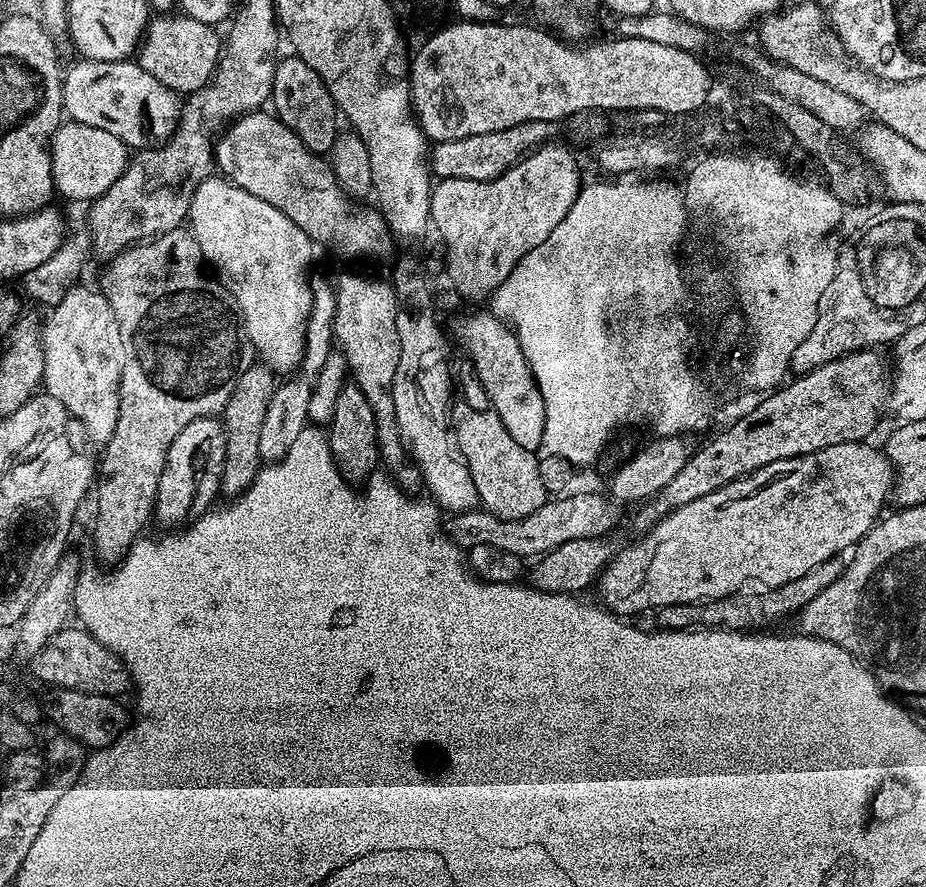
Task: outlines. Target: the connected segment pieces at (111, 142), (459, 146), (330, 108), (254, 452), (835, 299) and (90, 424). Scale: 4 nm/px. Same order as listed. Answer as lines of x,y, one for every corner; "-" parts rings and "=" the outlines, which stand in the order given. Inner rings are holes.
76,120
61,123
52,135
52,182
57,193
68,200
99,199
123,174
130,163
130,149
114,134
97,130
94,126
80,124
=
527,120
506,130
490,134
471,135
470,138
439,141
429,153
429,169
437,179
466,178
474,181
494,180
521,158
538,147
553,141
560,128
557,121
=
288,54
288,57
277,59
276,69
274,70
274,82
272,83
272,95
270,97
270,108
274,115
283,122
294,134
298,134
300,141
317,154
331,153
334,142
338,135
338,127
336,128
336,116
338,120
338,109
334,98
330,94
330,90
326,90
326,86
322,82
322,78
318,78
318,74
310,66
306,66
306,62
295,54
=
262,362
251,363
242,377
238,378
238,385
230,394
230,399
222,413
225,442
224,464
222,466
222,488
228,496
237,496
253,483
262,467
259,439
262,434
262,425
265,422
268,401
275,392
276,374
268,365
=
843,241
839,248
834,279
826,286
825,293
818,302
817,319
809,337
794,350
791,371
803,374
850,353
882,348
882,345
888,343
894,344
909,327
909,321
893,316
868,299
861,271
858,270
857,243
=
84,284
75,285
62,299
62,302
49,311
50,316
45,318
41,327
41,340
43,342
43,358
44,358
44,379
42,381
42,388
47,395
58,398
58,402
64,404
64,409
68,411
69,417
73,421
80,420
80,424
84,427
84,432
93,440
97,446
103,446
108,443
109,438
114,434
114,426
118,422
118,410
120,409
120,375
122,374
122,358
125,357
123,353
122,336
120,324
113,316
112,307
103,296
103,293
97,289
90,290
84,287

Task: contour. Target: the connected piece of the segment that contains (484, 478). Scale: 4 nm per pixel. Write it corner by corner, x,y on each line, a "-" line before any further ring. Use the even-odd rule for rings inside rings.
460,404
457,408
455,405
454,431
458,446
468,463
470,478
474,478
479,503
487,511
502,519
520,520
527,518
550,500
550,493
546,490
546,486
542,486
542,474
537,453
518,446
518,442
514,442
514,438
510,438
510,430
506,430
506,426
502,426
502,418
498,418
496,412
491,410
479,412
478,409
471,408
468,404

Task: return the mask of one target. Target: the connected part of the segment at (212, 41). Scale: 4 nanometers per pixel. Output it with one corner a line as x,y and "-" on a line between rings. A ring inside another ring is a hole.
160,14
149,23
144,39
141,40
138,49
138,62
146,74
154,74
158,82
172,89
177,94
191,94
197,92
202,86
206,86
216,71
216,63
220,61
222,51
222,36
213,25
203,24
194,18
183,14

